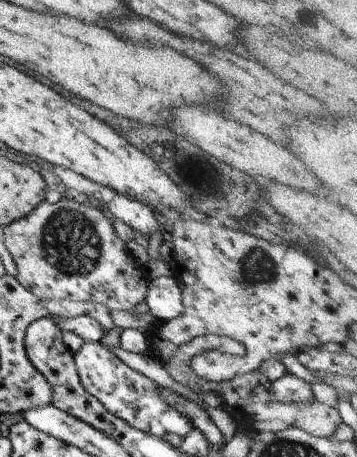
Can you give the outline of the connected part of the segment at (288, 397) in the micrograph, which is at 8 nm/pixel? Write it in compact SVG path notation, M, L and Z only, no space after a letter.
M284 374L273 380L267 388L270 398L276 402L303 403L314 402L310 385L294 375Z

